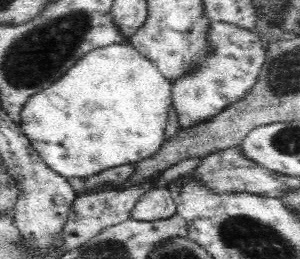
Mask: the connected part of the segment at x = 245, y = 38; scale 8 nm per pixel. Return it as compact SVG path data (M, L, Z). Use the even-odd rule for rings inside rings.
M212 22L208 38L216 43L216 54L204 60L198 70L192 70L192 74L176 80L172 86L171 106L175 110L177 126L181 130L212 121L228 105L242 101L259 81L266 58L266 47L256 34L227 22Z

